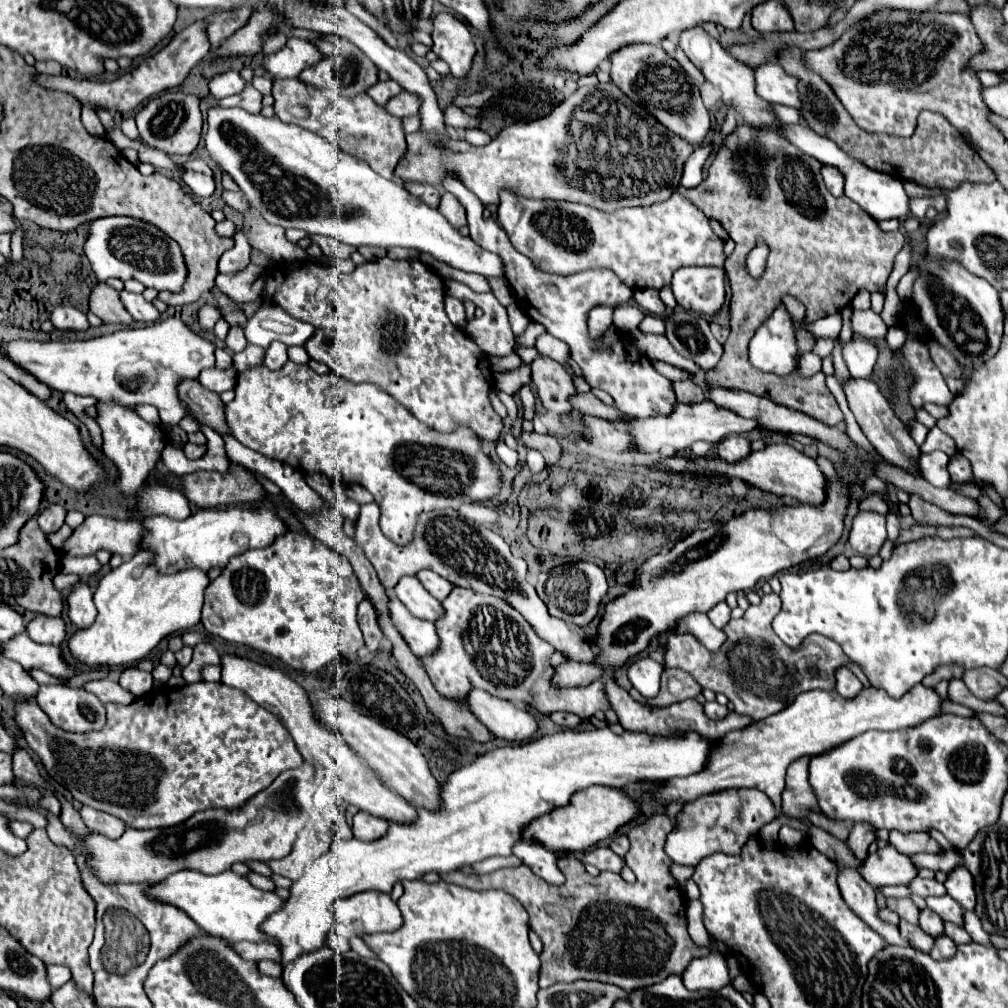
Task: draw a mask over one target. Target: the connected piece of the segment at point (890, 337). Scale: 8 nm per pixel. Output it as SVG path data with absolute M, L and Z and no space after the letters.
M892 326L886 334L886 342L890 344L890 348L898 350L904 346L904 342L908 340L908 332L902 328L902 326Z

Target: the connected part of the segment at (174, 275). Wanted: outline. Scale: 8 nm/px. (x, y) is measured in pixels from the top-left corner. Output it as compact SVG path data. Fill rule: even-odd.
M110 216L90 222L90 236L84 242L84 254L98 280L134 278L146 288L170 292L180 292L186 280L186 266L178 244L156 226L138 218Z

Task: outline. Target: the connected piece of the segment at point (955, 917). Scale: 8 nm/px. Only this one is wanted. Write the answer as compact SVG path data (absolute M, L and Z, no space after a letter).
M948 894L946 896L940 896L940 898L936 898L936 896L926 898L926 906L932 908L946 922L954 922L954 924L960 924L960 926L964 924L960 904L956 900L952 900Z

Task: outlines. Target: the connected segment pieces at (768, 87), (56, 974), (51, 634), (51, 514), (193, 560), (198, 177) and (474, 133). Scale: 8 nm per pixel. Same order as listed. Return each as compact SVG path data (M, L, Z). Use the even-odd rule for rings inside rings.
M778 62L766 64L756 70L756 92L760 98L772 104L782 104L798 110L802 108L796 76L786 74Z
M48 966L48 980L57 989L71 979L71 972L65 966Z
M36 616L28 624L28 636L38 644L62 644L66 638L66 622L62 618Z
M52 504L36 520L40 524L40 530L50 534L50 532L60 530L60 526L64 524L64 516L66 516L66 510L62 506L58 506L58 504Z
M208 508L190 514L186 520L172 520L168 516L152 516L142 522L148 528L142 548L156 552L154 564L160 572L176 572L188 566L210 570L214 566L224 568L232 556L244 554L252 548L268 548L276 536L282 536L288 528L270 508Z
M184 172L184 186L188 192L192 192L194 196L210 196L214 192L214 178L212 176L206 176L202 172Z
M470 128L470 130L466 130L464 140L466 140L466 142L470 142L470 144L474 144L474 146L486 146L492 138L490 138L486 132L478 130L478 128Z

